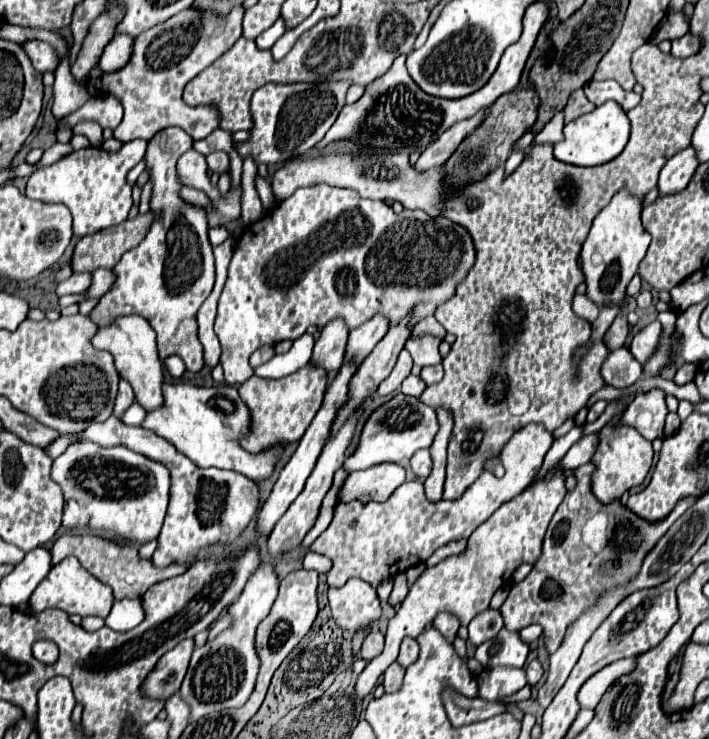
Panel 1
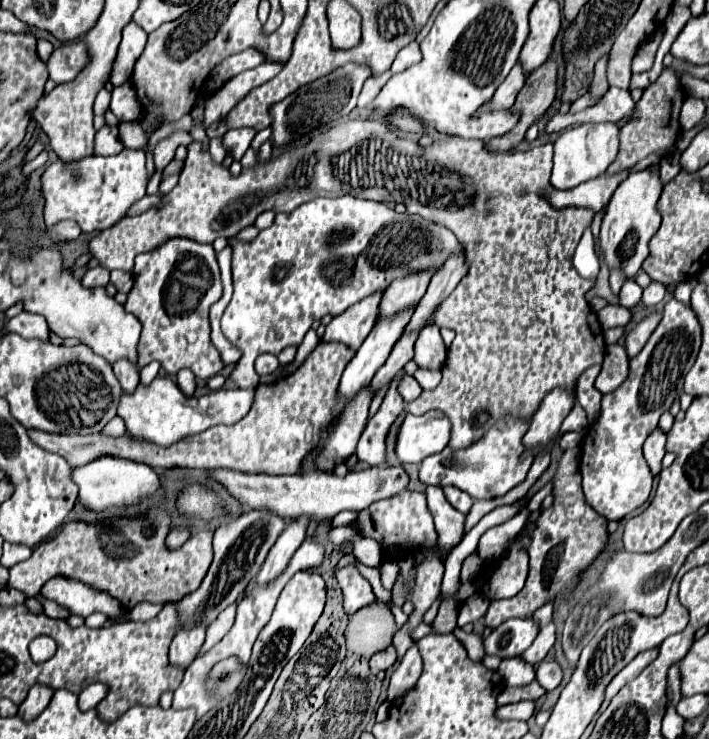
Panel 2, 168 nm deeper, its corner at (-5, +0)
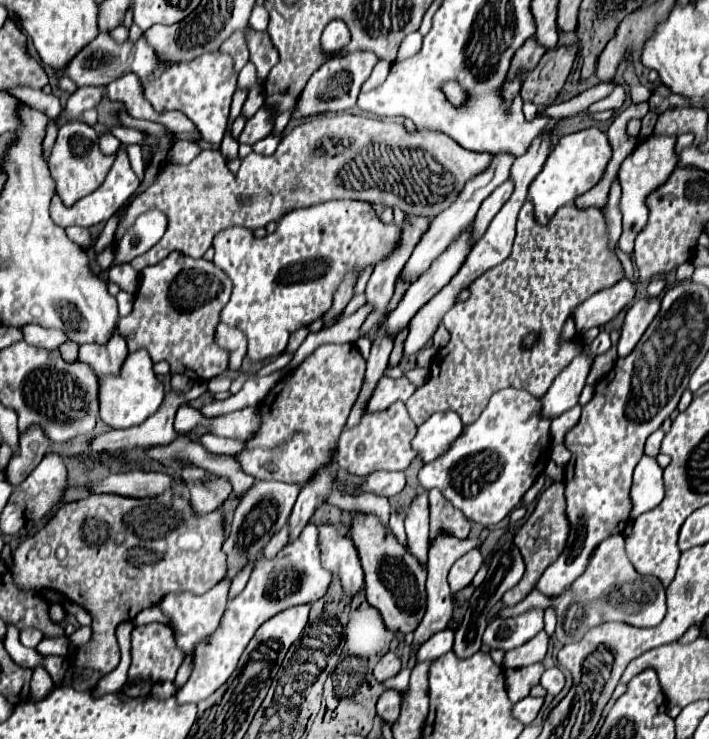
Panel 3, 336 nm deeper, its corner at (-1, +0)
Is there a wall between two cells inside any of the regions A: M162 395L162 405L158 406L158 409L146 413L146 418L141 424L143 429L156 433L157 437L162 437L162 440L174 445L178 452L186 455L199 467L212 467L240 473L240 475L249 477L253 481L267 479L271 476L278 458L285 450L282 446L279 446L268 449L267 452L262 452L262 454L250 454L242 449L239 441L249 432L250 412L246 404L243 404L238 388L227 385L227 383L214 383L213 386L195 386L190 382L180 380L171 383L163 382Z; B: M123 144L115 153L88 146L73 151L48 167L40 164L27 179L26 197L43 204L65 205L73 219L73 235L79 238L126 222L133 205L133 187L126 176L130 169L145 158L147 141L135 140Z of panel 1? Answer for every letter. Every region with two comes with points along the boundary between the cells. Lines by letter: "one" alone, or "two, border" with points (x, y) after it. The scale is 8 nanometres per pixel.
A: one
B: one

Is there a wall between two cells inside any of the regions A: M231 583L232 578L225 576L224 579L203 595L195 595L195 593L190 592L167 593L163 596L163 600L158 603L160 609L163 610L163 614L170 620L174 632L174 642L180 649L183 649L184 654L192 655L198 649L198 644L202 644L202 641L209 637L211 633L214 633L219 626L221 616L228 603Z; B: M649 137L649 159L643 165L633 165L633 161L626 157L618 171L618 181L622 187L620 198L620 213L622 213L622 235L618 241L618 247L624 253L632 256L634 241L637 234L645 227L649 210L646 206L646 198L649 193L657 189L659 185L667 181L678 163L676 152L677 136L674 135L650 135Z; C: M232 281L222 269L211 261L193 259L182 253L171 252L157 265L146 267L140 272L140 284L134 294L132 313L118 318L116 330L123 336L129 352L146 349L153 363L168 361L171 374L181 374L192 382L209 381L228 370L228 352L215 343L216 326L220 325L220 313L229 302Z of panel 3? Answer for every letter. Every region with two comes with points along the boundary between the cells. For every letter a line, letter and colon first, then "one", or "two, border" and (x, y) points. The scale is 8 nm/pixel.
A: one
B: one
C: one

